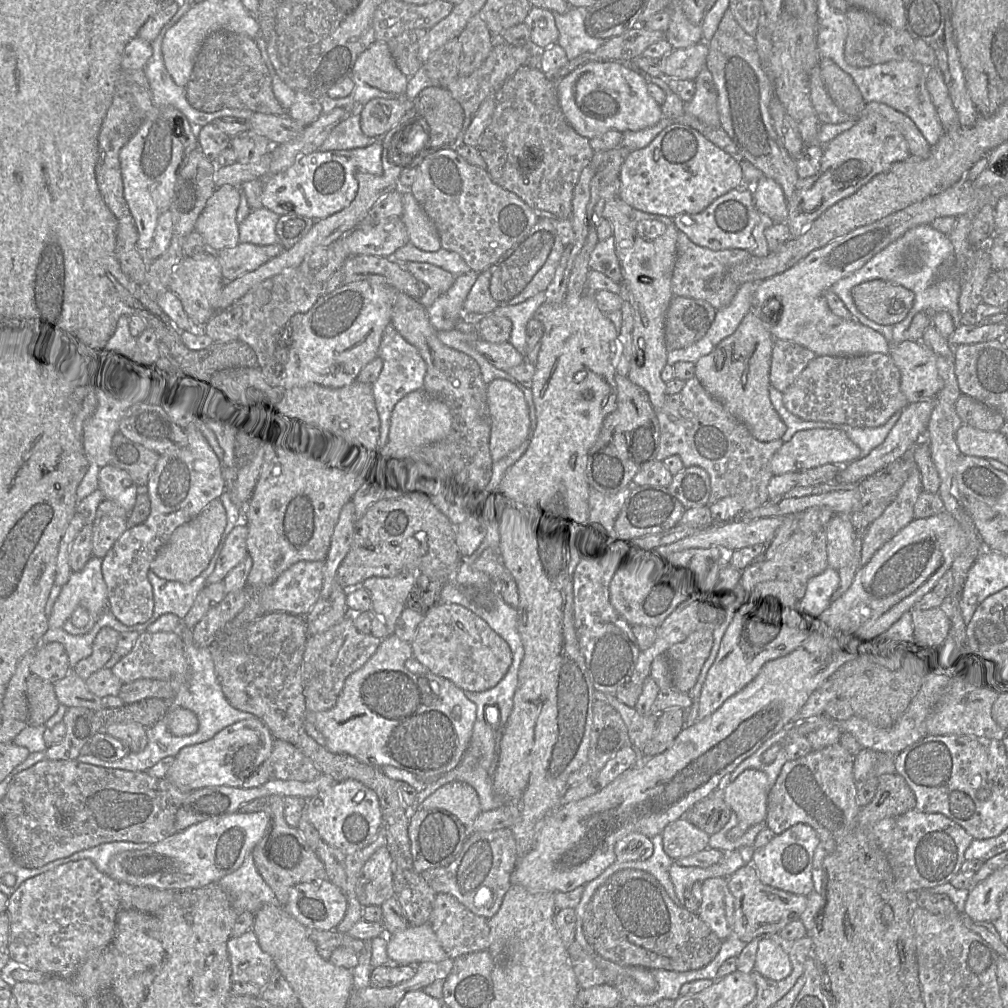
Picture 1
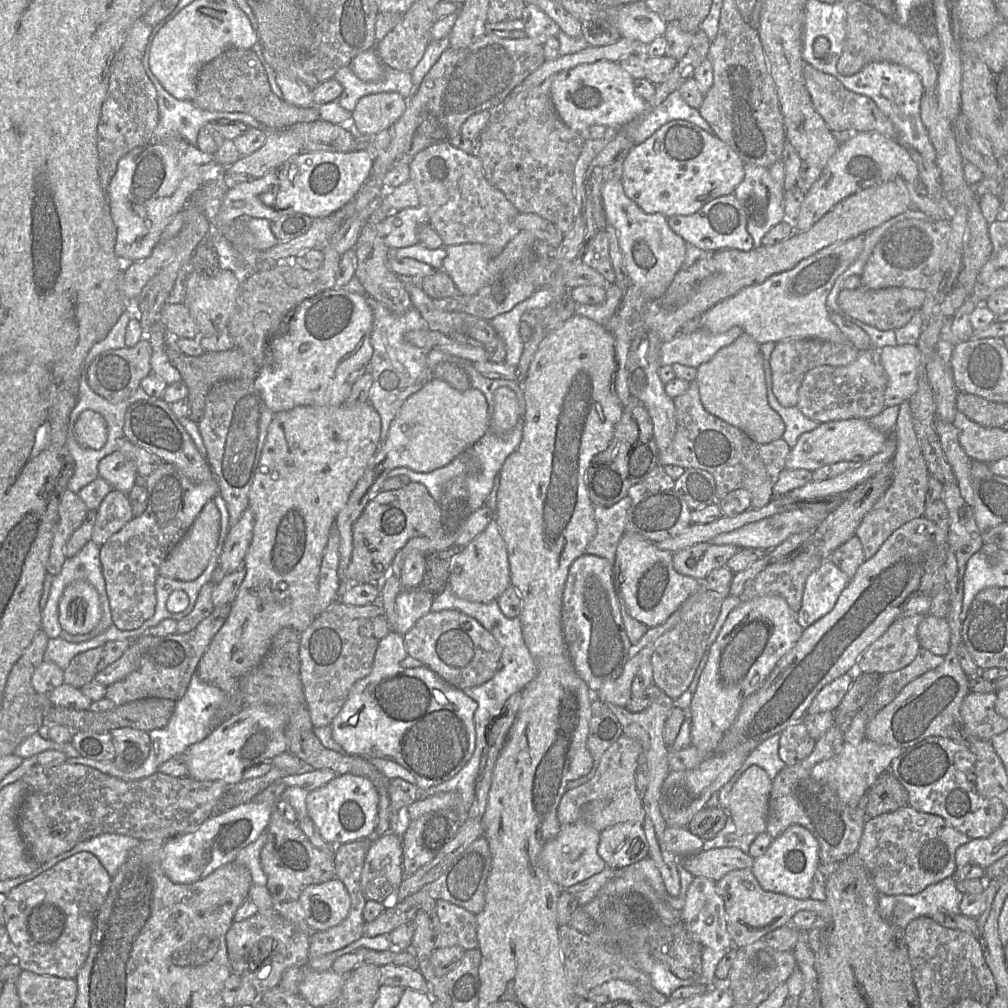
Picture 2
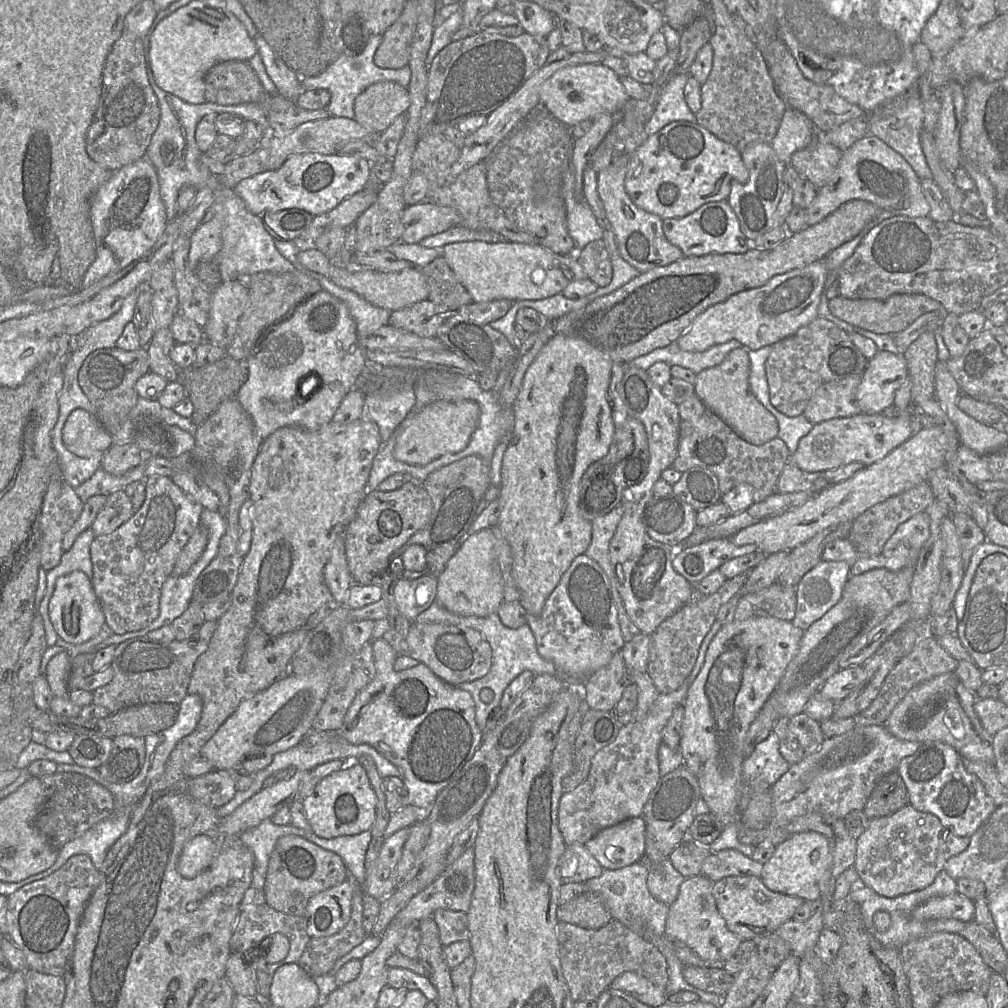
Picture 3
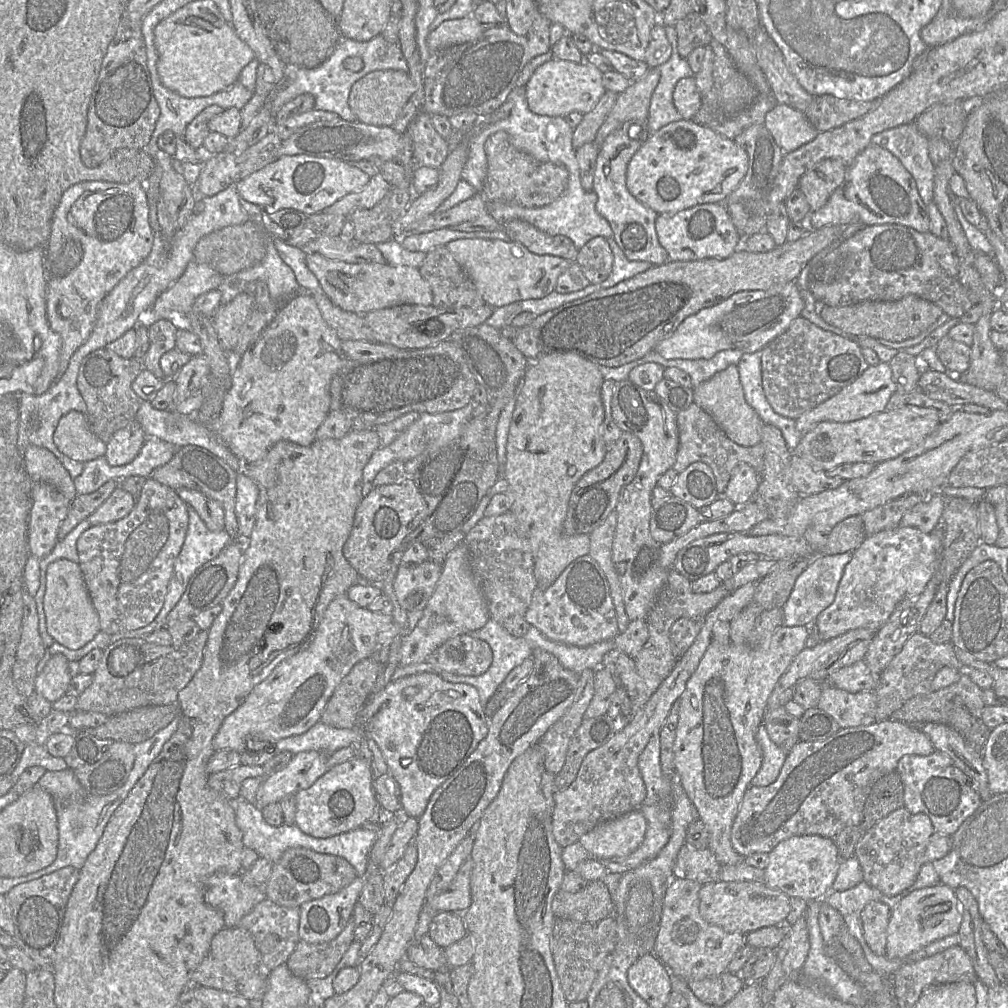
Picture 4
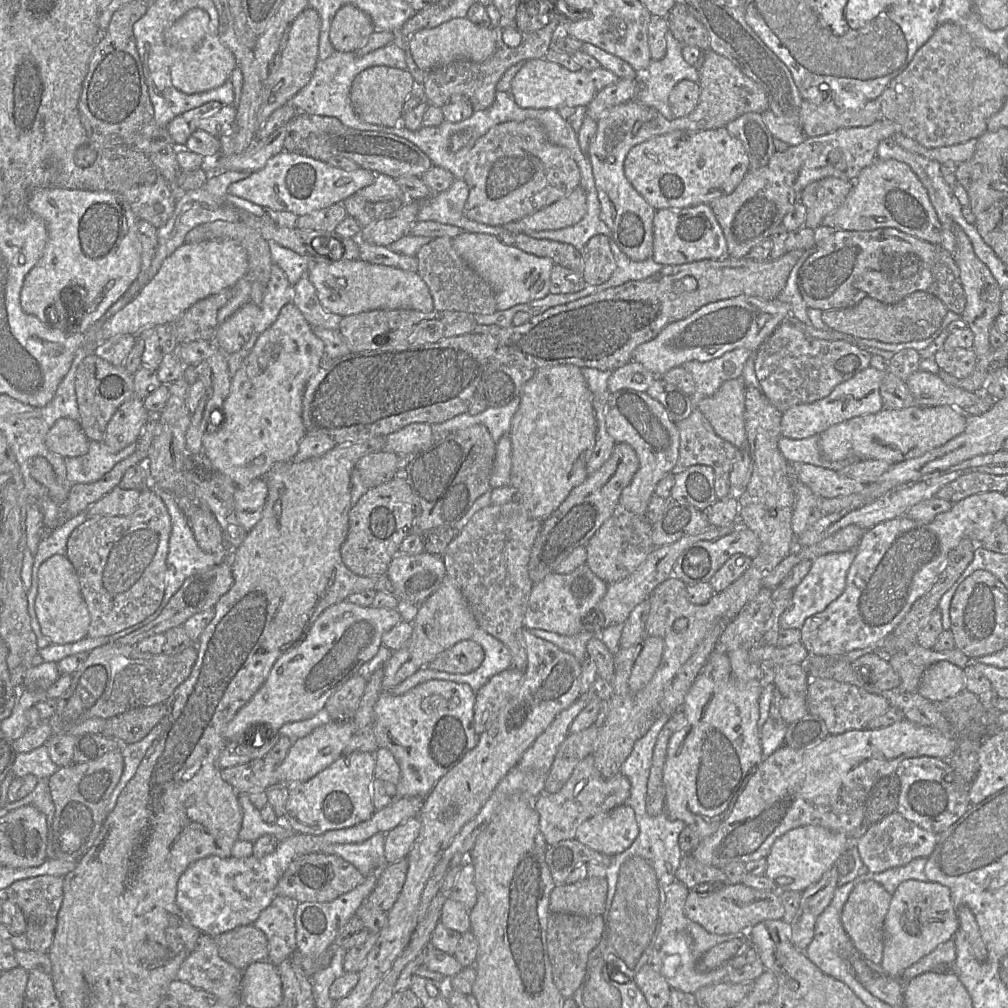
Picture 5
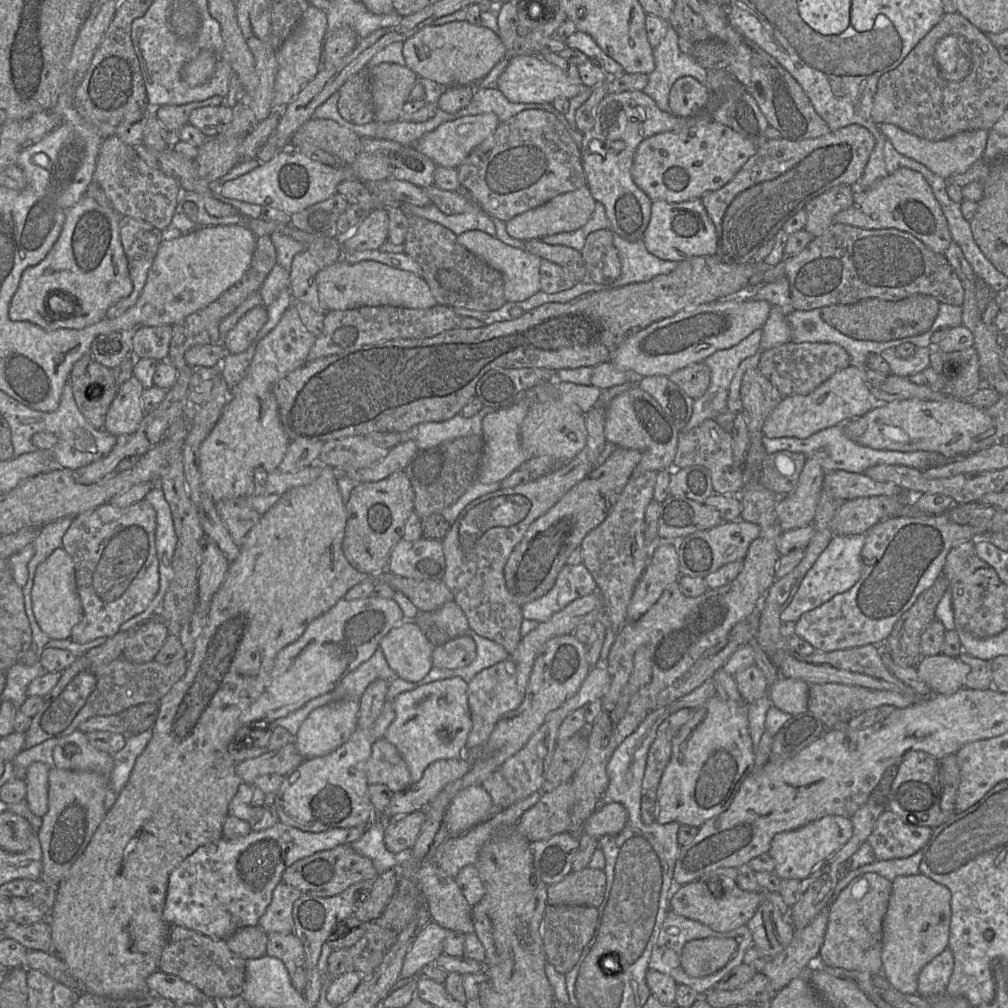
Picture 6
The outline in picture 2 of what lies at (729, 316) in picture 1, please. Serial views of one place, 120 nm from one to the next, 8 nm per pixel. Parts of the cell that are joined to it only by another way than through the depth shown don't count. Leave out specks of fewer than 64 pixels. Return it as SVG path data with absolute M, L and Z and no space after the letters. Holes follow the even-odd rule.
M734 326L724 333L712 334L702 329L691 334L678 334L664 342L660 352L662 366L681 364L697 368L708 362L723 347L733 343L743 333Z

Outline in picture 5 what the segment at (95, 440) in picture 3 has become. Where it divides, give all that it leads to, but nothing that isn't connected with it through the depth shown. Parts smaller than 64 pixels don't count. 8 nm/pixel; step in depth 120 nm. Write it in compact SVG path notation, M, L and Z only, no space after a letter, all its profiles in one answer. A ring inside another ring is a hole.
M70 418L58 419L45 438L47 448L64 458L85 455L89 450L89 442L80 422Z

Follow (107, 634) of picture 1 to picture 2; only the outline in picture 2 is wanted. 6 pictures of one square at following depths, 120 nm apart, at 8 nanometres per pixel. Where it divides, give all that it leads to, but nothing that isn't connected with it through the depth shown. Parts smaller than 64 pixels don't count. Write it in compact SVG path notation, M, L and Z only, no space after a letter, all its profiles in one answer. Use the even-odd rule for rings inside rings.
M99 646L94 649L77 654L64 670L64 683L80 689L92 681L97 674L97 665L102 660L104 647Z

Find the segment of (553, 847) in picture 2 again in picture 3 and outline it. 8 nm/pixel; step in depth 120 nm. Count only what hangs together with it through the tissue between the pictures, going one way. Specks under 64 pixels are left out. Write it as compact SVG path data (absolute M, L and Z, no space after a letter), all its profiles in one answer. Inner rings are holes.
M584 844L567 845L558 863L558 871L563 883L585 882L598 877L603 867L589 853Z

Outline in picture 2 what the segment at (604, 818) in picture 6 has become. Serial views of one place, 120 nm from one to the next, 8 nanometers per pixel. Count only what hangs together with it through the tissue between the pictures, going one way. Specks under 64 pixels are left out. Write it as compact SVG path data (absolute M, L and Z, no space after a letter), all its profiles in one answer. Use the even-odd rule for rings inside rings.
M618 823L600 832L597 848L607 867L618 869L648 856L649 845L642 824Z

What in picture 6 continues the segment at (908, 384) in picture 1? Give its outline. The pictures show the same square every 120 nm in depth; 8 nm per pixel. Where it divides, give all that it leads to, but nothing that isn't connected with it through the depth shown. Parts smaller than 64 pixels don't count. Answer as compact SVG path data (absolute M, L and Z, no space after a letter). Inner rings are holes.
M849 366L834 373L807 395L784 397L763 424L763 434L770 439L807 438L823 429L844 424L863 416L874 407L874 398L865 381L865 368Z

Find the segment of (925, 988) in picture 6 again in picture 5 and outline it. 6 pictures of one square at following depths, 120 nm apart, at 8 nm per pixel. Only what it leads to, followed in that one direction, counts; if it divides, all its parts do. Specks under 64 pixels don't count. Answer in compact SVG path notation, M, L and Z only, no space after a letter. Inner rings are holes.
M950 939L907 968L899 980L905 983L926 972L948 971L955 959L956 946L954 940Z

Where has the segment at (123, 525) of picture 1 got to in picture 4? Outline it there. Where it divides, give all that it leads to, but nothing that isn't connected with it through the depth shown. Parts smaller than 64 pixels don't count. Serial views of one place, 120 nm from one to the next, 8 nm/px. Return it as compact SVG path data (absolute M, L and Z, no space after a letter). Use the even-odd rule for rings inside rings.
M118 485L109 498L87 519L92 526L115 522L126 517L135 503L136 498Z

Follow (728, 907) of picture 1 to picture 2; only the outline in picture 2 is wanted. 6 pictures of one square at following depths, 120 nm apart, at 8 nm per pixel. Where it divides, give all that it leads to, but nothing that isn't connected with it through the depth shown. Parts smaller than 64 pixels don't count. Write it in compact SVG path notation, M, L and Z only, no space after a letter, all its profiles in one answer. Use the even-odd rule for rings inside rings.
M694 877L686 892L681 918L704 948L720 951L732 946L724 901L714 880Z

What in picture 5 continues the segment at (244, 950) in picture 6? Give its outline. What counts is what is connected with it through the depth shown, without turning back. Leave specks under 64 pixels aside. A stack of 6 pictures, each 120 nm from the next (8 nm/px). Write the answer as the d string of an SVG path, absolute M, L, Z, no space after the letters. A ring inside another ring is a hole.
M245 925L214 937L219 956L237 969L244 971L249 965L268 960L266 935L254 925Z

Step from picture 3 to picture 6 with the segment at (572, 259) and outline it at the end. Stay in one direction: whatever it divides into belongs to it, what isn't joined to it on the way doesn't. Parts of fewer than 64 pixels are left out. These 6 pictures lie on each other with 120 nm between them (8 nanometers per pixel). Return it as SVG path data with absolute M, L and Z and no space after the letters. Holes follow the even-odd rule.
M467 231L456 238L460 245L502 274L504 296L507 302L522 302L540 291L540 263L542 258L539 256L511 247L482 231Z

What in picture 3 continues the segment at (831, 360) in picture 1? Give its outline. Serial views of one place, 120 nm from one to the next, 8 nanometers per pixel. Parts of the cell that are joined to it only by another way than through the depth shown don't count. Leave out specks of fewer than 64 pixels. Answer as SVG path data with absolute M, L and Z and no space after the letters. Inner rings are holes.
M862 375L822 384L810 398L803 414L814 425L833 418L845 418L861 413L856 403L856 391Z

